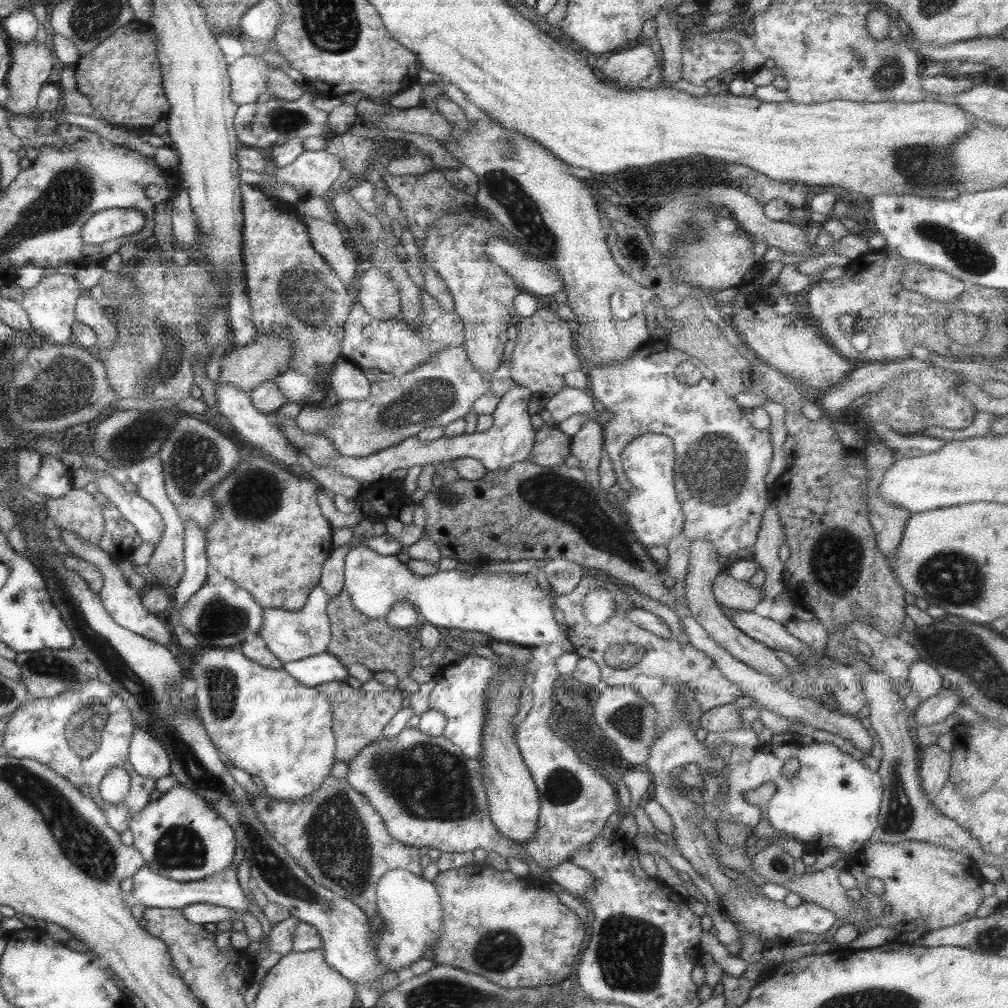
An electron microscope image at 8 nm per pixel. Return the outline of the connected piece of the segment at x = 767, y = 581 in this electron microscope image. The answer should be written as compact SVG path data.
M767 504L761 514L751 555L753 562L765 572L763 584L760 586L761 594L765 599L772 601L774 596L784 590L784 563L777 557L779 545L783 540L785 540L785 534L776 507L770 507L770 504Z

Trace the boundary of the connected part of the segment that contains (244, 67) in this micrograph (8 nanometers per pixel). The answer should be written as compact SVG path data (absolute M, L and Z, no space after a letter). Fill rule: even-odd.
M250 53L226 65L231 101L237 106L257 101L257 96L266 90L265 74L268 66L265 60Z

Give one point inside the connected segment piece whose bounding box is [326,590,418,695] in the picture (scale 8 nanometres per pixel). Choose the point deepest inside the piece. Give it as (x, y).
(354, 638)

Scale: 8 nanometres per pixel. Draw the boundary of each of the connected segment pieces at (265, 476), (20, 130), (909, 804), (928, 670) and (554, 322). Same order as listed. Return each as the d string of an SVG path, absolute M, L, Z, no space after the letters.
M244 445L241 448L239 465L209 491L217 507L213 513L213 521L207 525L204 534L207 562L224 579L247 590L262 610L273 608L296 612L305 604L310 590L318 586L321 567L333 548L333 528L321 515L317 505L317 494L322 489L314 480L294 476L275 462L257 457Z
M8 114L7 125L12 134L17 136L20 141L29 142L33 148L40 148L42 145L50 145L61 149L64 141L56 133L47 135L39 135L37 123L34 119L27 116L19 116L19 114Z
M877 671L865 673L859 678L862 696L866 699L869 708L869 726L877 738L877 762L875 772L882 782L882 797L878 808L876 826L868 838L869 842L884 842L895 844L903 841L927 842L933 846L943 846L947 850L955 850L981 867L979 858L985 852L979 843L969 835L967 830L956 822L943 816L928 800L921 780L919 780L917 750L911 740L914 732L911 724L911 712L903 705L904 700L899 698L894 685L887 675Z
M924 661L913 662L909 666L906 683L911 687L910 693L919 697L920 702L938 694L944 687L939 672Z
M542 308L517 323L514 347L508 358L510 379L514 384L527 388L533 394L538 392L548 397L565 387L563 376L567 372L582 369L567 322L556 313Z

